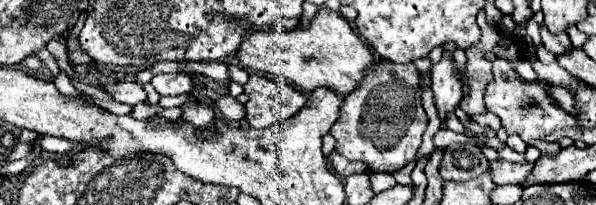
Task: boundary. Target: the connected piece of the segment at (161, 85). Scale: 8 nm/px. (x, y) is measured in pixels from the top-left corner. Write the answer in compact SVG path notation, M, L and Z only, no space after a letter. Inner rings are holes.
M157 74L151 78L151 84L161 96L187 94L193 88L191 76L187 76L187 74Z

